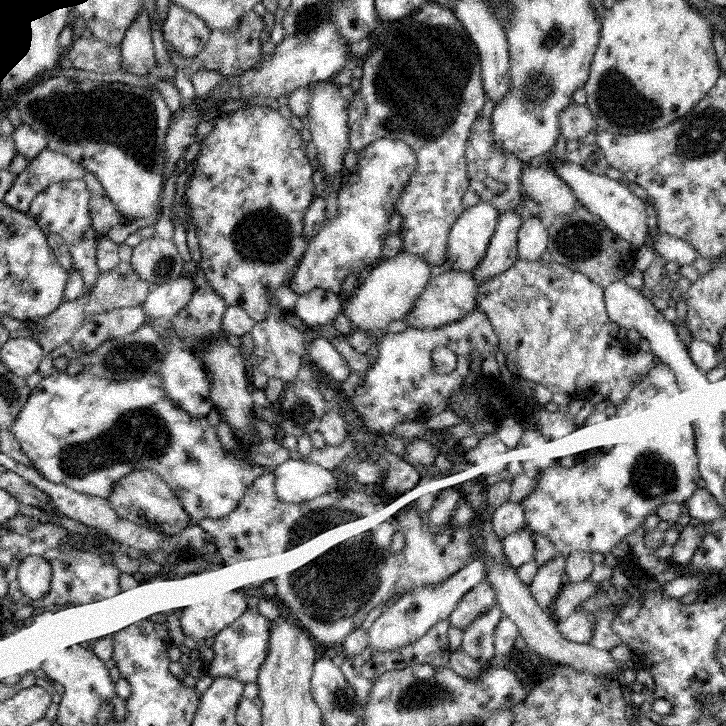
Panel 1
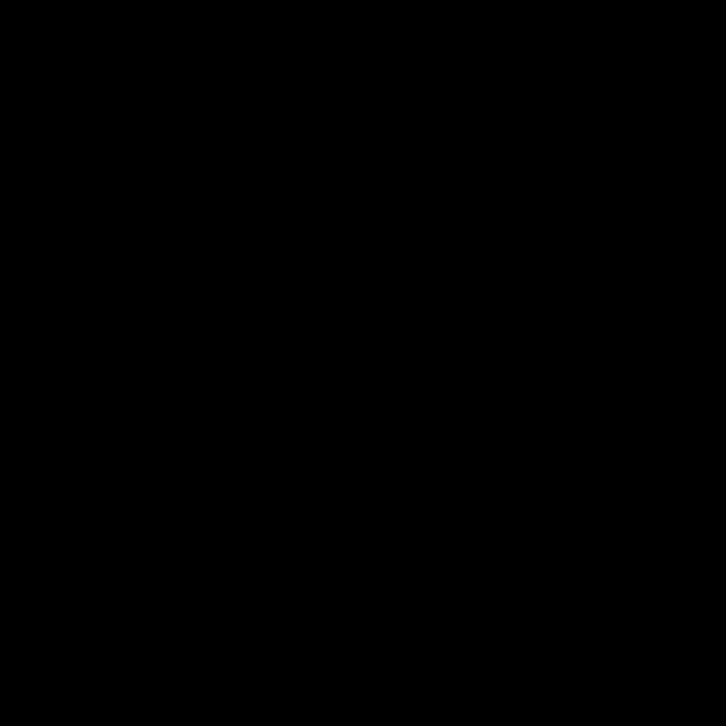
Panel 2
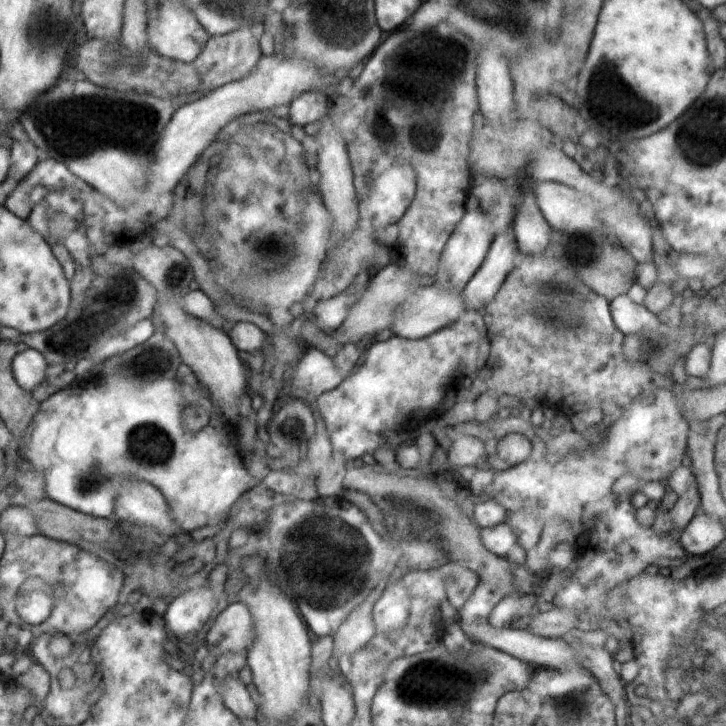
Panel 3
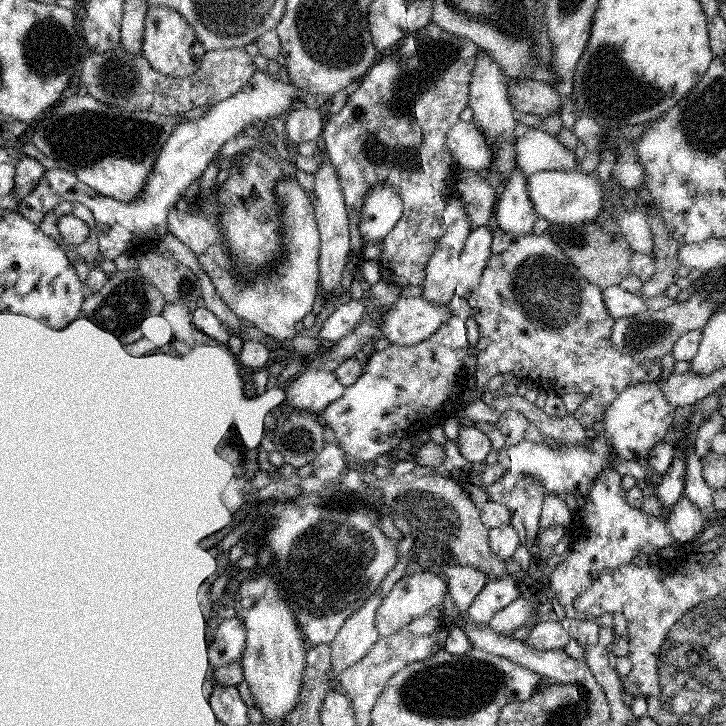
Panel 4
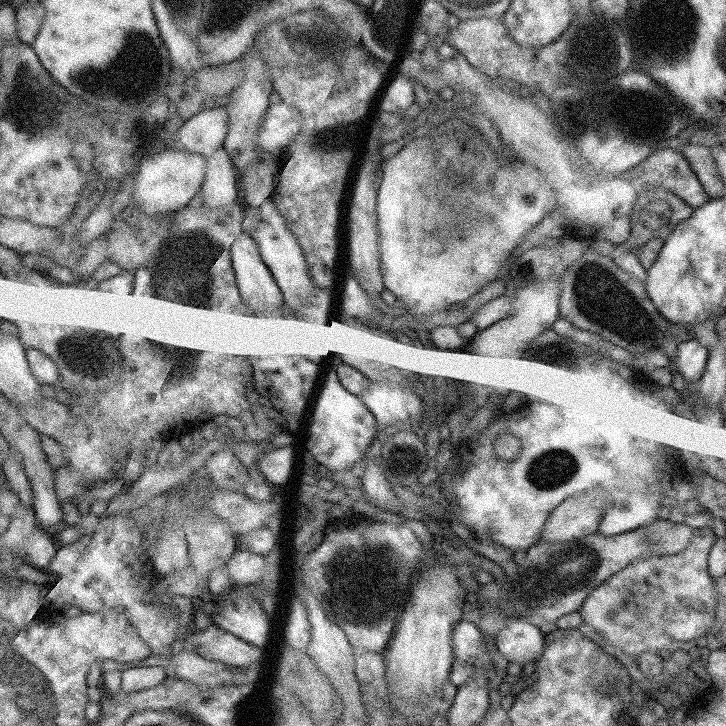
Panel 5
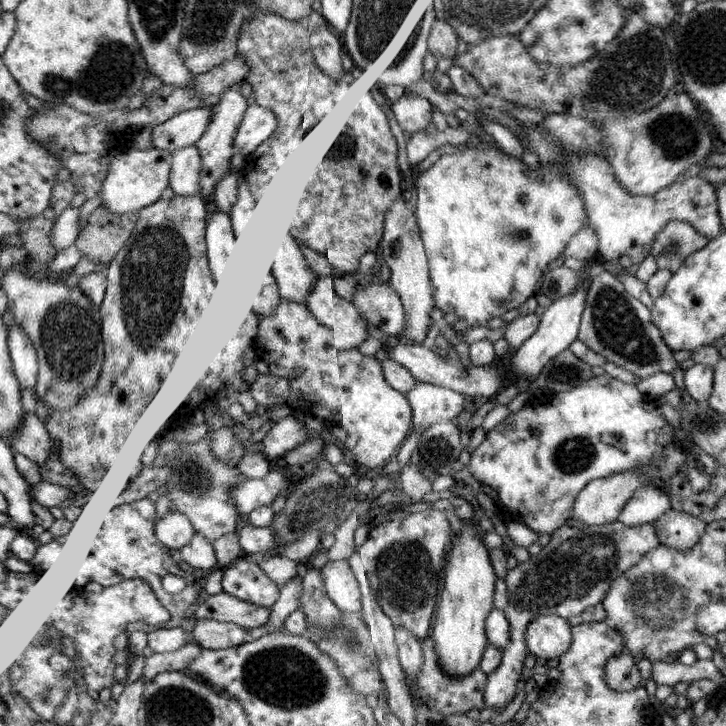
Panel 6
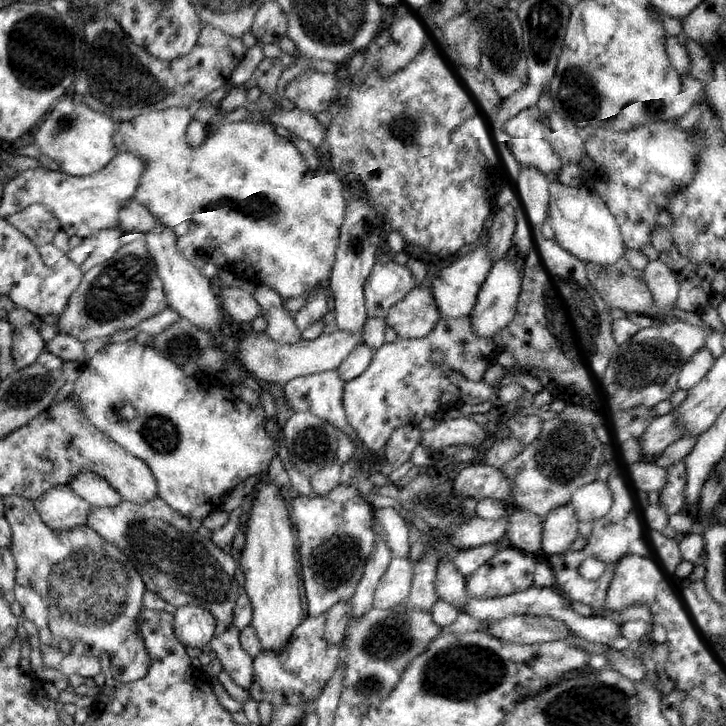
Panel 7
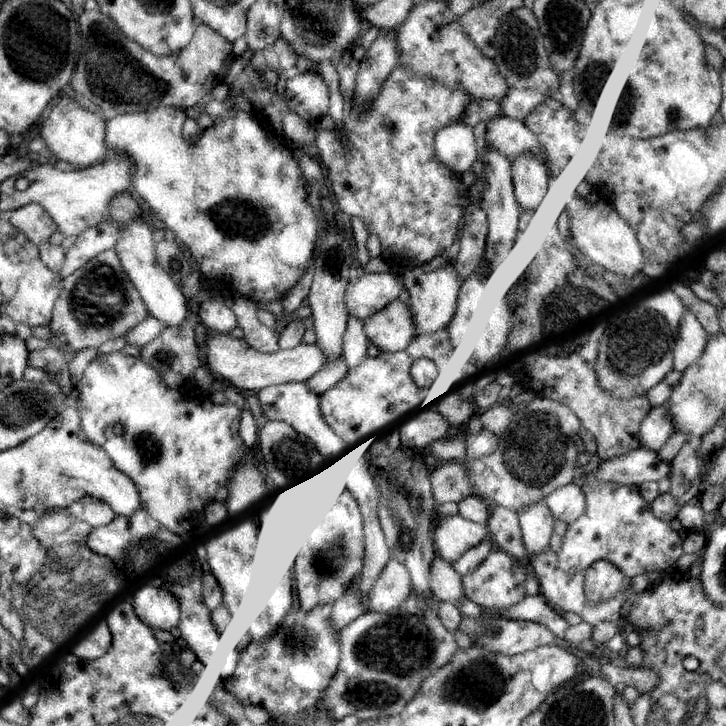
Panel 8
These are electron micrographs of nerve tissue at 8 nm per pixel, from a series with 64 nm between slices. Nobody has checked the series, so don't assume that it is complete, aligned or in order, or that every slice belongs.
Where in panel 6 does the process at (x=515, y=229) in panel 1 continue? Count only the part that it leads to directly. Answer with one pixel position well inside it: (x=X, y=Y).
(x=222, y=253)

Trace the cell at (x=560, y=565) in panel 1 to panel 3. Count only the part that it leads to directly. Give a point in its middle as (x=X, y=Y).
(x=552, y=535)

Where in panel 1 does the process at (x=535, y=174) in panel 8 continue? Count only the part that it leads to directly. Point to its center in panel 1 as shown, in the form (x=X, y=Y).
(x=533, y=238)

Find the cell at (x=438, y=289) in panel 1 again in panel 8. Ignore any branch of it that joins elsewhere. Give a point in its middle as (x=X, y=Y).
(x=393, y=328)

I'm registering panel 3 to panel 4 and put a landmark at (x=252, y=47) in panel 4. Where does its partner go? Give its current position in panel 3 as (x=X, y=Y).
(x=257, y=31)

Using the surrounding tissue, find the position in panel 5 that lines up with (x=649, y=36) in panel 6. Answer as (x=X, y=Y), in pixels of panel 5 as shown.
(x=604, y=19)

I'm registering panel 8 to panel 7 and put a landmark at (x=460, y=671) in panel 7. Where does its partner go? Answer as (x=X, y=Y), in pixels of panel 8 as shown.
(x=472, y=683)

